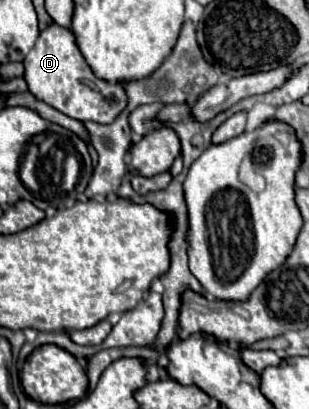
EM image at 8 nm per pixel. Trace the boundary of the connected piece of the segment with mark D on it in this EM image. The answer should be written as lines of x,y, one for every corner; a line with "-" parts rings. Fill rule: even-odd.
51,24
49,28
45,28
27,58
23,60
23,66
29,92
37,100
53,106
69,118
81,122
93,120
99,124
111,124
127,108
129,98
125,92
125,84
97,78
85,62
77,46
75,34
69,28
63,28
59,24

